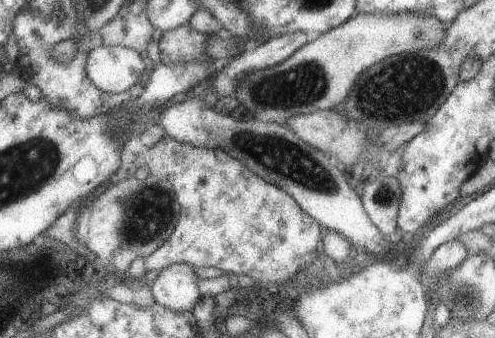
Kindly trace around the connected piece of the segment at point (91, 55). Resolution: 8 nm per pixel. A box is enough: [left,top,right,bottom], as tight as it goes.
[85,46,144,94]

